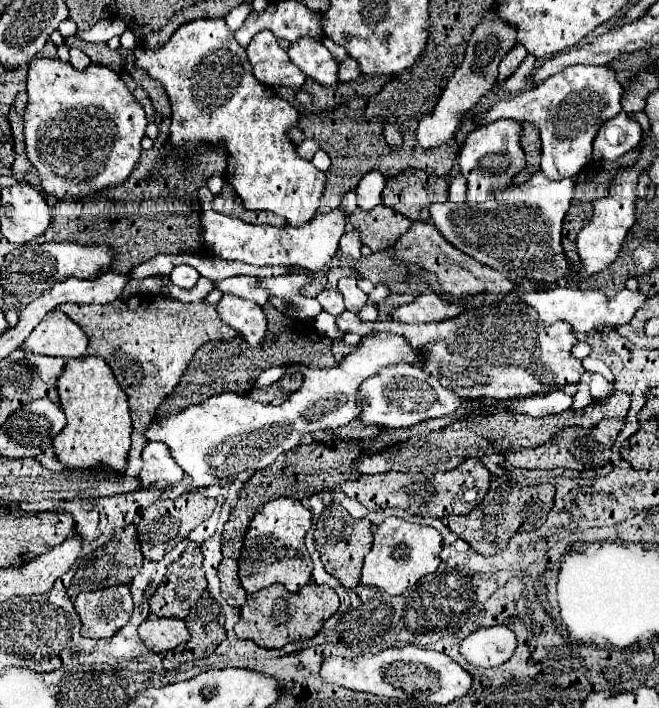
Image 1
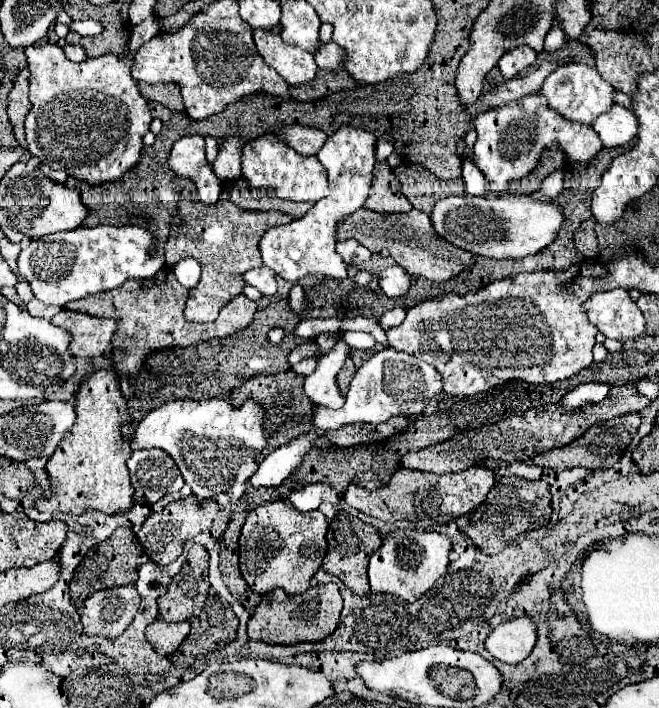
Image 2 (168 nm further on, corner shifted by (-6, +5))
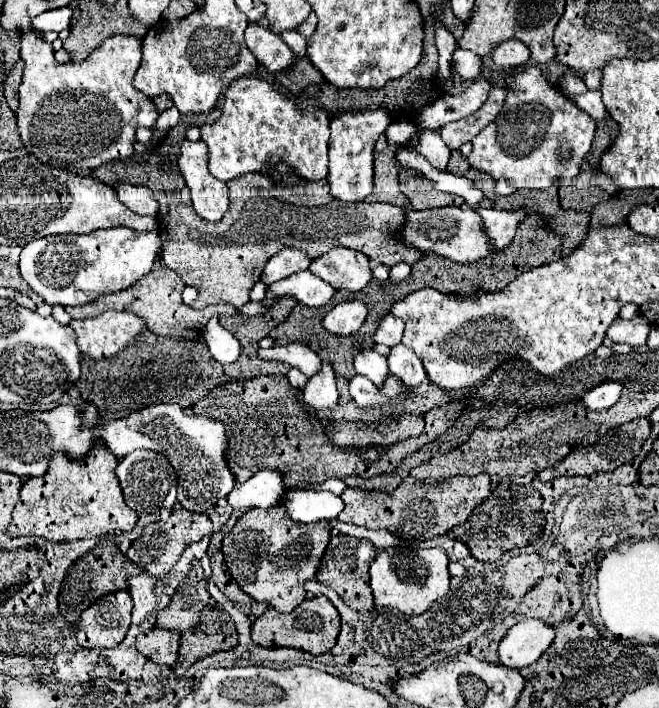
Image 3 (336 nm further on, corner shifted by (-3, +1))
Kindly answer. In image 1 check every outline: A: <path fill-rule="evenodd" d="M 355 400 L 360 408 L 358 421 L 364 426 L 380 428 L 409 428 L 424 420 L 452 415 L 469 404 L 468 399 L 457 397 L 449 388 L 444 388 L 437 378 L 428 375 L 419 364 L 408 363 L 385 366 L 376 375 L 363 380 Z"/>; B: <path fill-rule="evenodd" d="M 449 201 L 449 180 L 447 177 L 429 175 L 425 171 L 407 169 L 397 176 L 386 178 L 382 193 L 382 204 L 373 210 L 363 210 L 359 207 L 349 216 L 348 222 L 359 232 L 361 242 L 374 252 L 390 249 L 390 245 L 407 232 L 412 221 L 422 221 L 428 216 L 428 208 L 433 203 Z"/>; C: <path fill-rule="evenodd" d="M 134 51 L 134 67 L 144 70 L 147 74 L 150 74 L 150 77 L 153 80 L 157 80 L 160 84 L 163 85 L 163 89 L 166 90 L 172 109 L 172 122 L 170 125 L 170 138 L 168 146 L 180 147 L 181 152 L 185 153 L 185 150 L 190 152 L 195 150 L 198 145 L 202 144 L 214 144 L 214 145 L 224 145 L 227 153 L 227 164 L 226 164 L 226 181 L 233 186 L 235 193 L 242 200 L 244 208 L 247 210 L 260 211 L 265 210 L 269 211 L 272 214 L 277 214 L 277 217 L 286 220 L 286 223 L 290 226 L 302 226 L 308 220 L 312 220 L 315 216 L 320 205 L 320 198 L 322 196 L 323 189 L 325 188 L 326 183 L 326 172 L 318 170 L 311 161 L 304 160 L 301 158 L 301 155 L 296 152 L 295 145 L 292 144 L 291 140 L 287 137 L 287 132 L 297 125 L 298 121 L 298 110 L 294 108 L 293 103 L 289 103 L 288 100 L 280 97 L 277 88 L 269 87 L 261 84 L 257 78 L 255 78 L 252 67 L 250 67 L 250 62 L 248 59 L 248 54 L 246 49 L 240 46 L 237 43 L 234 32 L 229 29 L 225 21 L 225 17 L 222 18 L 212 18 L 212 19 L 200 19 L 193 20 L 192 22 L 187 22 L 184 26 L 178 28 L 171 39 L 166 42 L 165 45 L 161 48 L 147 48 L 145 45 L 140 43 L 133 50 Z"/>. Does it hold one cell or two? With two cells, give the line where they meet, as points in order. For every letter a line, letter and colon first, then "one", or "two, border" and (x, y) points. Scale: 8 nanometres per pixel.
A: one
B: two, border (382, 203), (397, 211), (412, 220)
C: one

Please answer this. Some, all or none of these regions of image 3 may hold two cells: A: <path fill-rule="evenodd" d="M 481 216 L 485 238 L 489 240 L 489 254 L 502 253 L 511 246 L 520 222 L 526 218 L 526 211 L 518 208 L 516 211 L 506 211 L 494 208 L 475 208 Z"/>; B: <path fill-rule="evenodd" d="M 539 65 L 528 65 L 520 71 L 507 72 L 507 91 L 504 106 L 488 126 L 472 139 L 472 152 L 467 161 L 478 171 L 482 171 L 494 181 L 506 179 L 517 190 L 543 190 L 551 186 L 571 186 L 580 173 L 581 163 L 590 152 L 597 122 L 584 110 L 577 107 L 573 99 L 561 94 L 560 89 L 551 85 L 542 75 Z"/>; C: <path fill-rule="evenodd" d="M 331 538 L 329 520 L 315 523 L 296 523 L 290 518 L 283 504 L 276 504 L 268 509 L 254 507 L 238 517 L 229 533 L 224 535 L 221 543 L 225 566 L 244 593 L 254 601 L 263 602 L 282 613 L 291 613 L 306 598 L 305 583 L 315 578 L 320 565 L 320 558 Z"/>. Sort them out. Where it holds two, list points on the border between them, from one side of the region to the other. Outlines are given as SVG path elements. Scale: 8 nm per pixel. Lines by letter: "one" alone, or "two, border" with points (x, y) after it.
A: one
B: one
C: one

